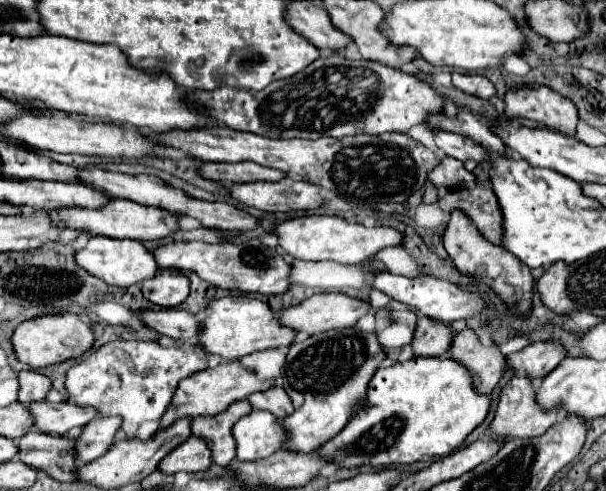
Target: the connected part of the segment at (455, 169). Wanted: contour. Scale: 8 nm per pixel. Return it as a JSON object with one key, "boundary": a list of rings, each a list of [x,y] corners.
{"boundary":[[[444,157],[440,159],[440,163],[428,173],[428,179],[436,185],[436,187],[468,187],[474,185],[476,177],[474,173],[466,171],[462,167],[462,161],[456,161],[452,157]]]}

